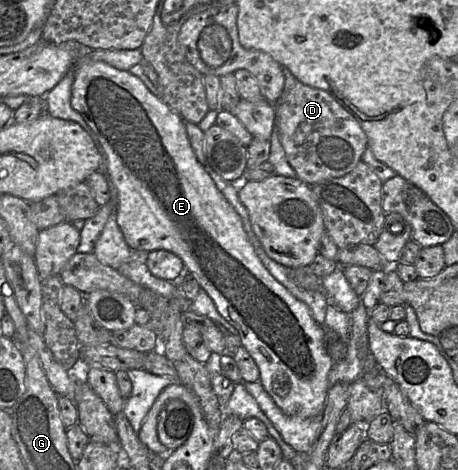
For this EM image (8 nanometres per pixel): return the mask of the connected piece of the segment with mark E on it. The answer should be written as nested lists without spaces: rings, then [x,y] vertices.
[[[81,58],[75,62],[73,68],[75,69],[75,78],[72,85],[71,106],[81,114],[99,141],[99,149],[103,154],[102,172],[107,176],[107,181],[110,184],[109,189],[111,198],[114,200],[117,223],[129,248],[136,253],[166,250],[180,257],[187,271],[196,279],[200,287],[213,300],[220,315],[237,329],[242,347],[248,351],[259,368],[259,382],[274,400],[276,405],[289,416],[310,418],[317,415],[323,415],[329,391],[328,375],[335,364],[326,348],[326,329],[314,320],[308,305],[295,298],[265,268],[244,231],[240,216],[216,187],[215,182],[206,171],[205,167],[198,161],[187,136],[186,122],[179,114],[164,103],[163,100],[152,95],[144,83],[129,71],[119,70],[103,61],[81,63]]]

